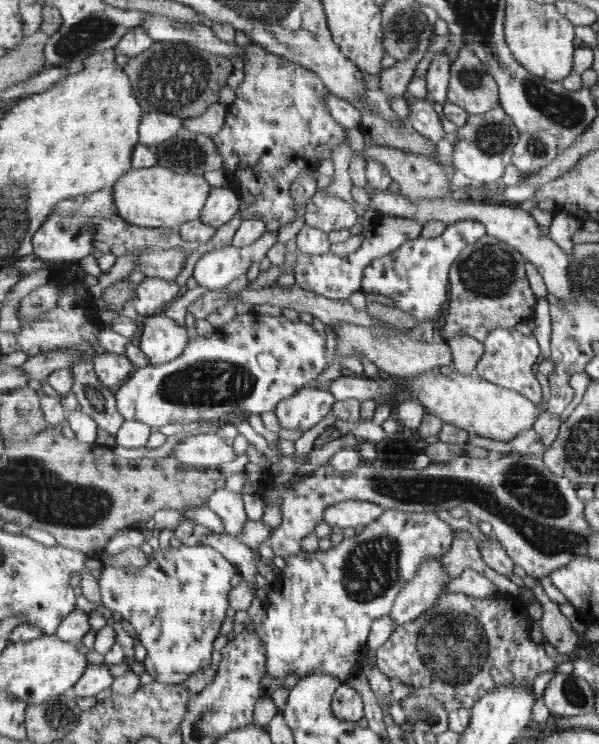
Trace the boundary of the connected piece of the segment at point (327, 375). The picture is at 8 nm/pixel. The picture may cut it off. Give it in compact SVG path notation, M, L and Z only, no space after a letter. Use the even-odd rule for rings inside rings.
M339 321L339 325L335 327L337 330L337 355L332 363L327 366L327 370L317 378L318 382L333 381L337 377L341 377L345 368L343 368L343 358L367 358L368 361L377 366L381 376L392 375L401 380L406 380L409 377L431 371L433 368L449 365L454 366L453 350L447 340L436 339L432 343L427 343L422 339L416 340L407 337L405 334L397 334L397 336L379 335L370 330L369 327L364 327L358 324L353 324L347 321Z

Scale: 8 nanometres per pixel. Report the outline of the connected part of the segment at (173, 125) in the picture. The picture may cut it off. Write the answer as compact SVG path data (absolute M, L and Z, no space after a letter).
M145 113L140 126L140 144L158 147L178 136L183 128L185 122L181 117L167 113Z

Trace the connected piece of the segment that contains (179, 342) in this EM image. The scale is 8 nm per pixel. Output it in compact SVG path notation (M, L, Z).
M163 314L148 315L143 322L139 348L150 364L171 362L185 352L189 344L187 324L177 324L173 318Z

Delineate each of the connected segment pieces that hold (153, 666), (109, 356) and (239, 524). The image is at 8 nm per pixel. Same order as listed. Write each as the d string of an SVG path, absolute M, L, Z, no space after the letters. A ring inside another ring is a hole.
M196 545L168 550L155 550L141 569L122 570L117 566L103 566L100 589L105 611L118 612L136 631L145 670L165 684L181 684L197 671L211 665L214 643L224 627L225 616L231 603L231 580L240 575L238 569L219 550L211 546Z
M103 352L94 358L94 366L105 386L118 389L132 377L135 366L127 356L113 352Z
M223 488L210 497L207 506L210 512L215 513L222 520L225 534L241 541L245 524L248 522L243 494Z

